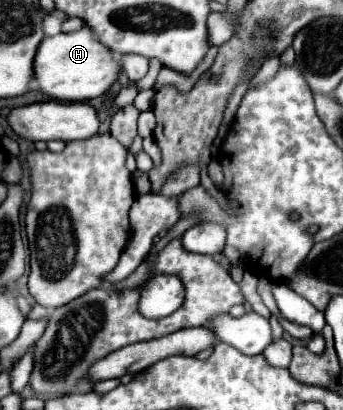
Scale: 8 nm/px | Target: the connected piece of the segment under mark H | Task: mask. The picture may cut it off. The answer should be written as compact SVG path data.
M89 27L75 33L59 33L45 37L35 57L35 81L43 93L59 101L89 101L103 95L113 83L117 83L123 71L121 57L105 47Z

